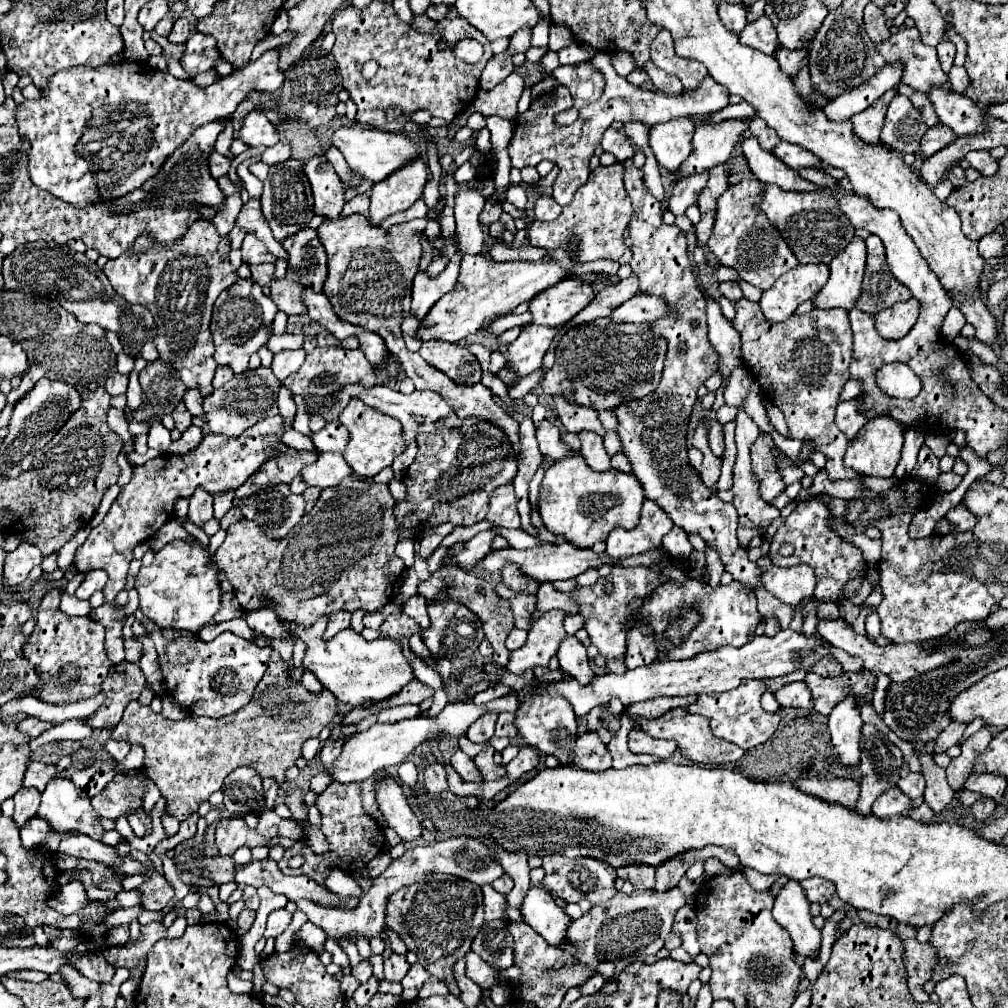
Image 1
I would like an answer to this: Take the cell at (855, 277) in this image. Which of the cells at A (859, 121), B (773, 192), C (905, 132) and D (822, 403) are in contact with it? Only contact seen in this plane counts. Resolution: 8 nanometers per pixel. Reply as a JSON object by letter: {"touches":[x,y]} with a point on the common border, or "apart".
{"A":"apart","B":{"touches":[841,250]},"C":"apart","D":{"touches":[831,307]}}

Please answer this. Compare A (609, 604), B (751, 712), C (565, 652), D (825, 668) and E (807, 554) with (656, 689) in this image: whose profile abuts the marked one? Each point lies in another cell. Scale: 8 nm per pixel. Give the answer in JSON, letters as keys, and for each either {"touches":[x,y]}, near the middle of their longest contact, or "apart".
{"A":{"touches":[711,649]},"B":{"touches":[734,687]},"C":{"touches":[579,681]},"D":{"touches":[819,660]},"E":"apart"}

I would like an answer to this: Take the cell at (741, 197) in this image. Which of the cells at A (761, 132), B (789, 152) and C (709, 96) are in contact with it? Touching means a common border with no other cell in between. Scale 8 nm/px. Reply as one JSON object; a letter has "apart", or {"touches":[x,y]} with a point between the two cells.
{"A":"apart","B":"apart","C":"apart"}

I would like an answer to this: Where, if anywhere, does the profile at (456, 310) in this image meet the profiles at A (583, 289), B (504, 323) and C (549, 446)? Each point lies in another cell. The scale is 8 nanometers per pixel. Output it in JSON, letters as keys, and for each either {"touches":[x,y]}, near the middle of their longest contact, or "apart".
{"A":{"touches":[547,288]},"B":{"touches":[502,314]},"C":"apart"}

